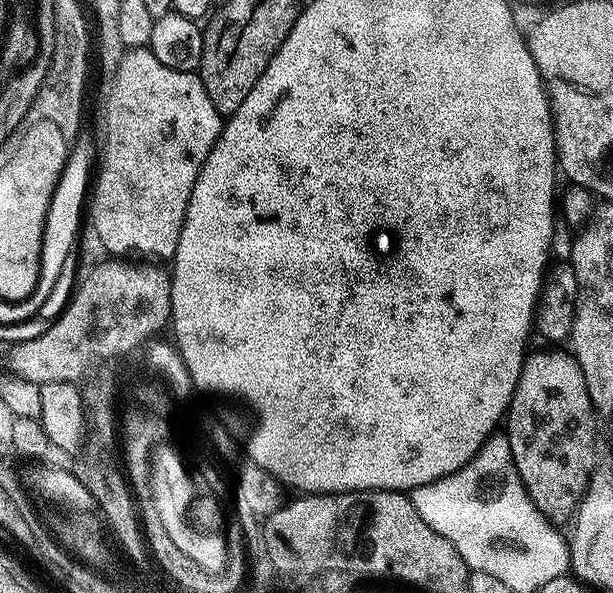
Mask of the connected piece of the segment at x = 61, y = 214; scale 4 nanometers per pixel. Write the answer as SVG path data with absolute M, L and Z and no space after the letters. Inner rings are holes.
M82 130L82 144L76 145L78 152L68 152L66 165L46 211L46 225L42 231L42 263L38 266L38 281L34 293L21 305L22 312L26 315L23 317L26 318L30 318L33 312L34 315L41 313L48 294L52 294L52 286L56 286L56 278L60 278L60 270L64 270L64 266L71 259L70 251L74 248L78 227L84 224L84 209L88 204L88 189L92 184L92 165L96 160L94 136L89 131ZM90 163L92 163L91 168Z

